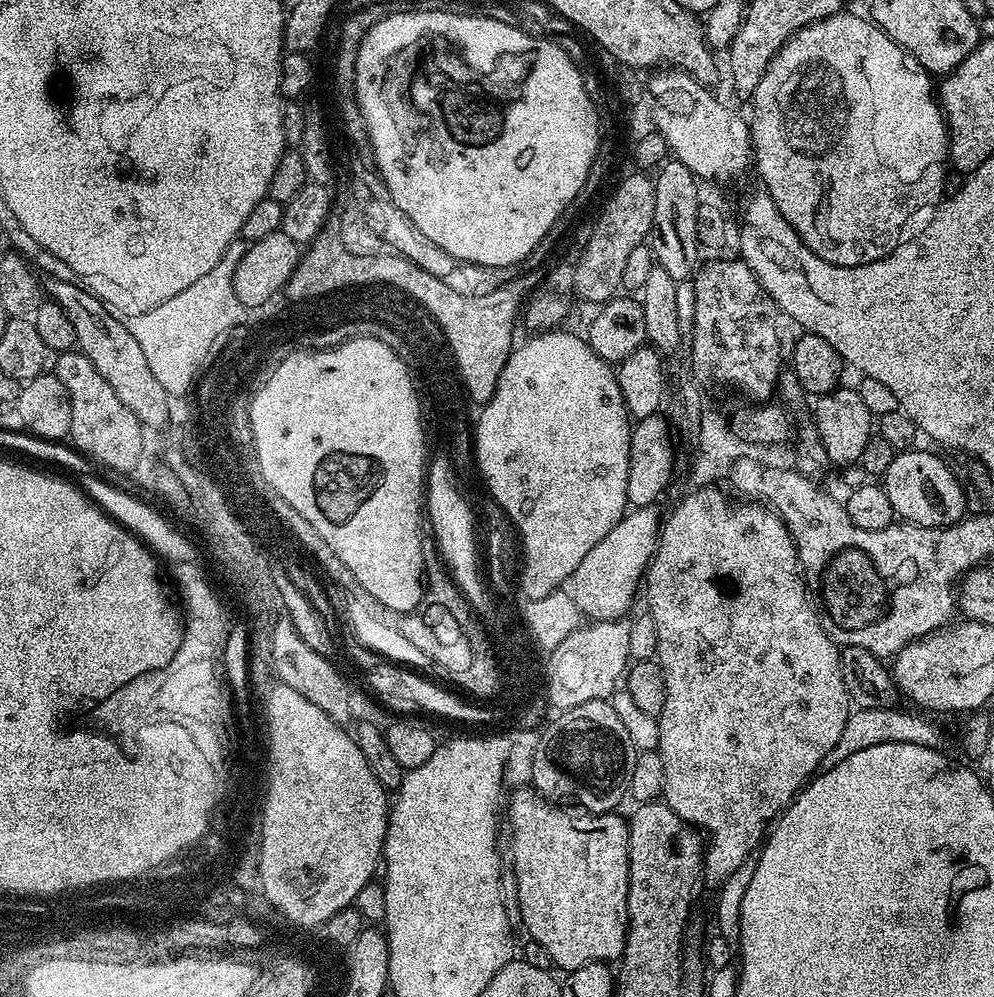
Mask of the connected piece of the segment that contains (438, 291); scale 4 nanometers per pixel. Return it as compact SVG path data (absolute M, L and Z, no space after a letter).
M435 271L428 278L434 279L436 286L424 286L424 302L448 330L452 349L455 356L459 356L462 378L468 381L468 388L477 398L477 405L486 405L490 398L494 398L498 378L514 347L512 335L516 332L516 315L520 312L521 297L509 293L507 287L496 288L484 295L471 295L459 287L451 288L447 279Z

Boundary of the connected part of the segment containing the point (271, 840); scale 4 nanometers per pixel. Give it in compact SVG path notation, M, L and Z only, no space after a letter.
M275 689L270 697L270 703L264 716L268 718L268 741L266 748L272 752L272 796L268 796L268 816L264 816L264 888L268 888L268 896L288 912L289 925L300 928L319 929L327 920L343 908L355 905L358 890L362 886L373 883L375 874L382 864L384 855L384 839L388 829L388 814L390 811L390 796L380 785L378 778L374 778L374 770L366 762L362 750L358 750L355 735L347 727L336 724L326 713L318 710L314 702L302 698L298 690Z

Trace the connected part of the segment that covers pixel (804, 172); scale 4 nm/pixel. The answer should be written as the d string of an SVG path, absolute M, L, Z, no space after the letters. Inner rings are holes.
M841 10L825 20L815 20L804 28L798 29L778 50L770 62L762 82L750 93L752 116L750 131L752 134L752 155L754 172L760 175L763 191L778 206L782 218L794 226L800 240L818 258L834 266L862 266L874 262L893 251L901 243L904 225L917 215L916 208L923 206L927 200L941 195L946 171L948 154L948 125L943 111L934 95L934 80L926 69L899 48L888 35L872 23L871 19L851 16L847 10Z

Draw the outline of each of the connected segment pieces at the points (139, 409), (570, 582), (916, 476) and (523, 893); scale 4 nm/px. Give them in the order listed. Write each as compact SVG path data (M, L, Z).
M52 280L44 286L49 299L62 306L66 316L74 325L77 349L94 363L98 374L114 389L122 404L136 418L141 427L151 430L166 428L170 420L171 401L168 392L151 373L146 354L139 346L135 333L128 330L92 293L68 280Z
M657 505L627 511L623 518L582 558L581 565L561 584L560 591L578 606L587 619L610 621L623 619L647 573L662 527Z
M897 451L896 457L884 471L882 483L886 498L890 498L890 506L894 506L901 521L923 528L951 528L966 516L964 488L959 478L948 469L946 461L939 460L932 452L916 451Z
M531 786L520 788L512 796L512 801L507 801L508 824L512 827L512 864L510 870L517 876L518 906L522 914L523 929L528 932L530 940L538 942L546 954L550 954L553 965L558 969L564 968L565 973L578 970L587 964L603 964L605 962L619 961L624 954L624 943L628 933L628 820L616 815L615 811L597 812L595 814L581 814L576 810L569 810L564 806L557 806L549 802Z

